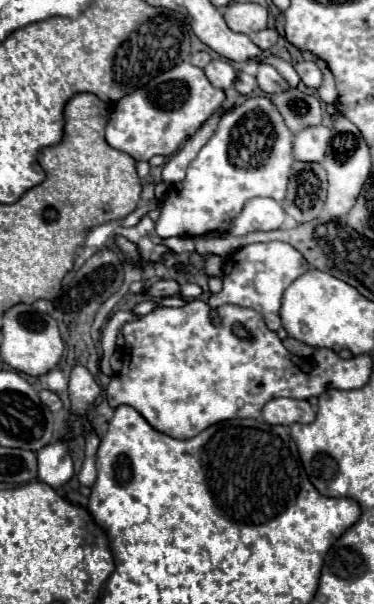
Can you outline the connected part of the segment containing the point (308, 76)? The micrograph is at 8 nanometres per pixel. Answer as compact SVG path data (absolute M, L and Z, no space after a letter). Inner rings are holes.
M299 62L295 66L295 70L307 88L317 90L323 84L323 72L319 70L319 66L315 62Z

